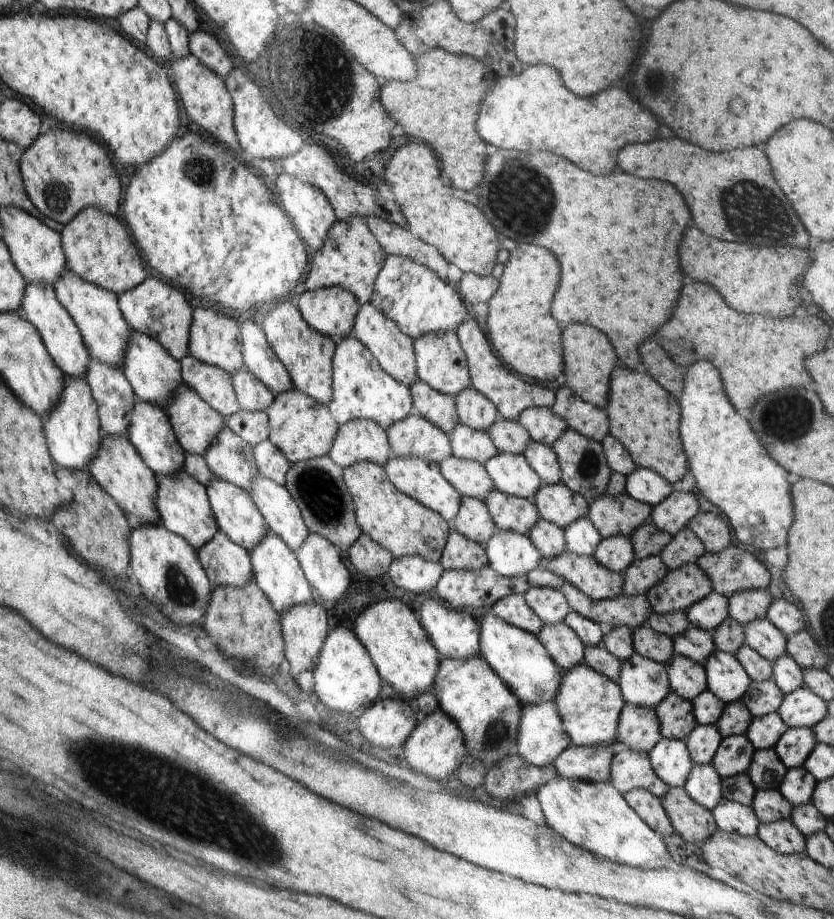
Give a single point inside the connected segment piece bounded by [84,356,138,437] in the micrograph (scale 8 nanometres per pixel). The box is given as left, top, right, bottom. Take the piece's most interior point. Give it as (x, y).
(116, 399)

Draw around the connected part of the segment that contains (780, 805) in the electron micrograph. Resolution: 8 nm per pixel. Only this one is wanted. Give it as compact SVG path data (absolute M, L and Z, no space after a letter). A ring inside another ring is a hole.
M757 790L751 806L761 823L790 819L794 807L779 790Z

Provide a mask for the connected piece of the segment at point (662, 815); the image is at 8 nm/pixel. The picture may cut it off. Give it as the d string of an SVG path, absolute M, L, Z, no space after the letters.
M632 789L623 795L632 810L658 834L671 835L676 833L668 818L661 800L646 789Z

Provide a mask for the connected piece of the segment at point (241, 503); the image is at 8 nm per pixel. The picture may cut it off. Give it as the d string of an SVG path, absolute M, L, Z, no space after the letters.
M212 478L208 486L206 486L206 490L211 509L220 530L226 533L226 536L232 542L243 546L248 552L251 552L254 547L257 547L263 541L269 530L250 493L240 489L239 486L221 481L218 478Z

